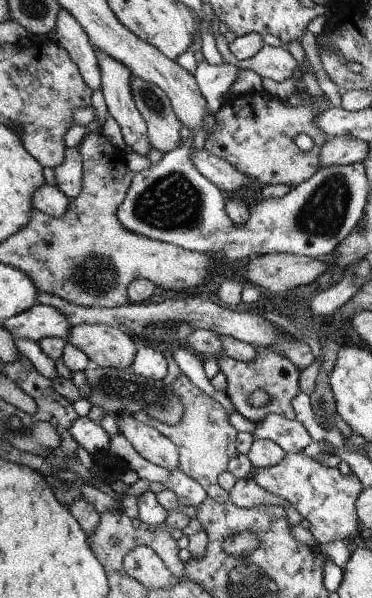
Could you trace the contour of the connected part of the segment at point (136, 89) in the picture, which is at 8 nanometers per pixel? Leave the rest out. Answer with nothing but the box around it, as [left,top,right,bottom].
[130,77,184,153]

